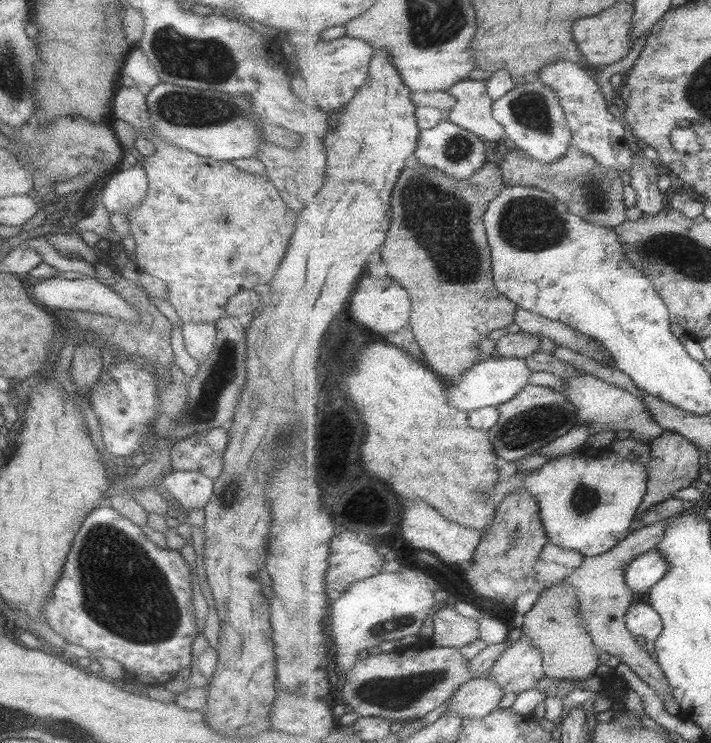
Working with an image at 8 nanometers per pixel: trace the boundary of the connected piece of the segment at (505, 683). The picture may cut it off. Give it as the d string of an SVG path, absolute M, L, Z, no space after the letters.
M521 638L495 659L489 679L506 692L521 694L531 690L543 679L544 662L540 651L529 638Z

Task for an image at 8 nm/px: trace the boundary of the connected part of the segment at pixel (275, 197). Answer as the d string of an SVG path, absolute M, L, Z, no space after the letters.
M122 87L115 92L109 120L122 120L136 131L136 135L151 141L155 153L144 158L142 167L148 180L145 198L127 214L131 237L135 244L135 265L138 270L163 280L167 285L167 301L181 322L214 323L225 314L229 296L239 290L263 289L273 278L289 236L295 230L295 212L291 212L275 190L275 186L259 174L247 174L229 162L198 156L154 136L145 95L137 88Z

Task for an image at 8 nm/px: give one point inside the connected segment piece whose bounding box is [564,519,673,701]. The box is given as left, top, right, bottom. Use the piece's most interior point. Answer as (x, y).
(604, 598)

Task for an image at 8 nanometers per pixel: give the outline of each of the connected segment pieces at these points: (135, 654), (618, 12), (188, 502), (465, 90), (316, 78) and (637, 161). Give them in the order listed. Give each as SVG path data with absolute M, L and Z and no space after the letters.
M111 507L93 508L89 515L85 516L81 526L75 533L69 552L65 556L63 570L60 573L61 578L55 584L52 591L52 598L44 605L43 620L47 626L52 629L57 635L63 638L70 644L74 644L86 648L91 654L91 658L111 657L117 661L124 670L124 675L128 679L135 682L142 682L146 686L164 685L176 678L177 672L181 668L188 668L191 661L191 648L195 638L196 617L192 604L192 586L191 586L191 569L187 562L179 555L179 551L171 548L160 549L151 540L149 540L141 527L133 524L128 518L121 516Z
M634 3L615 4L613 8L597 14L597 16L589 16L583 18L581 22L577 22L577 28L573 28L575 36L577 36L577 44L588 66L603 67L607 64L615 64L619 60L623 60L629 52L631 52L631 30L633 30L633 18L635 17L636 8Z
M171 470L157 479L187 512L202 509L211 496L213 480L200 472Z
M465 79L455 84L448 92L458 101L447 120L473 131L488 144L506 139L505 128L494 118L494 101L487 93L488 81Z
M349 36L319 41L315 50L305 57L307 78L294 84L296 96L307 105L315 104L325 113L341 111L358 96L359 89L367 83L374 51L375 48L367 41Z
M641 149L634 156L631 166L631 185L638 194L637 207L642 212L657 216L665 208L665 196L659 190L659 161L651 162L641 154Z

